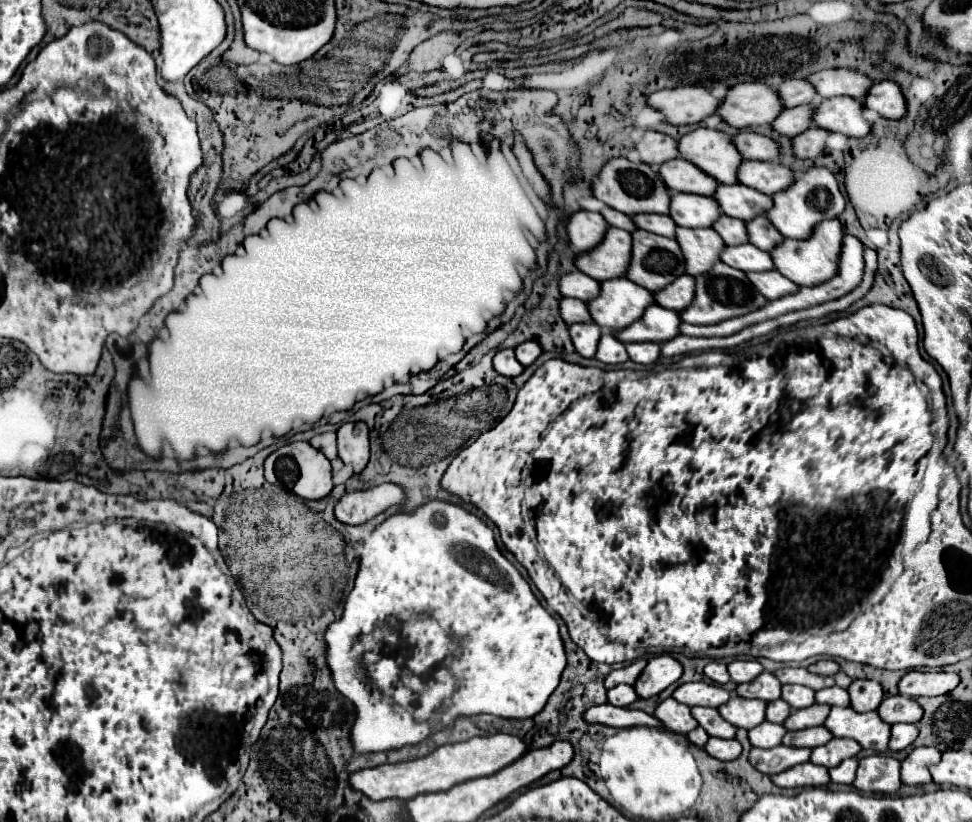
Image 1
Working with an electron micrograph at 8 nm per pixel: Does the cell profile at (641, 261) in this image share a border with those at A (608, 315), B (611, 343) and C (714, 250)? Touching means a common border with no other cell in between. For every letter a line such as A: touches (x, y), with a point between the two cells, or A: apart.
A: touches (638, 284)
B: apart
C: touches (682, 253)

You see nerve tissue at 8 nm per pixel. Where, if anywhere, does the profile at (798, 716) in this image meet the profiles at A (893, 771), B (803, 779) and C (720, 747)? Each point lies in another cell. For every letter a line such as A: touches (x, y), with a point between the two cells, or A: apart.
A: apart
B: apart
C: apart

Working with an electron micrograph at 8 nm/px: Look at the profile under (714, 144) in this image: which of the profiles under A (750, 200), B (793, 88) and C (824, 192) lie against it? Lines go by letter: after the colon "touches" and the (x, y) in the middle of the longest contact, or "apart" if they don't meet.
A: touches (729, 184)
B: apart
C: apart

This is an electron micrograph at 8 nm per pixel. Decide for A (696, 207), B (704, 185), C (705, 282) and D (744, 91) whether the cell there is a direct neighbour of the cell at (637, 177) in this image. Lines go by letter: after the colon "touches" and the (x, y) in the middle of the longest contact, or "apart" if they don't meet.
A: touches (669, 203)
B: touches (663, 180)
C: apart
D: apart

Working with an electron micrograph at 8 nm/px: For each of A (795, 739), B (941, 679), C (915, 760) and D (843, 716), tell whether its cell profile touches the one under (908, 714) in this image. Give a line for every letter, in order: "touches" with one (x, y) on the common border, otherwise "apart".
A: apart
B: touches (907, 696)
C: apart
D: touches (882, 718)

